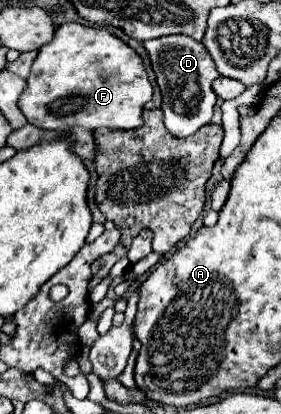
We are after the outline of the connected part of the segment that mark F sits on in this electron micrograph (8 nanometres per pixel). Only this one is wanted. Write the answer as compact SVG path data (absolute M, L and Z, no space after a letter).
M62 23L52 41L38 51L18 107L28 123L38 129L62 131L80 125L88 131L98 127L128 131L142 125L142 109L150 99L152 85L134 49L102 27Z

